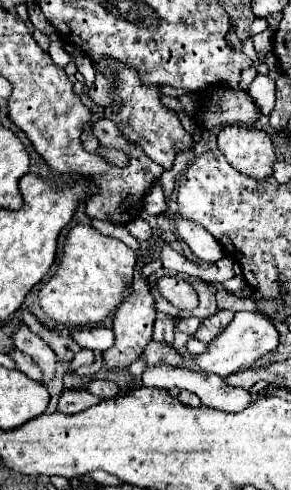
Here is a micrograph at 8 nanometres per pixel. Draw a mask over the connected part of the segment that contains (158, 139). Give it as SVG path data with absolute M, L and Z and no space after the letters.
M101 58L99 62L93 62L93 68L95 82L89 86L87 94L97 106L103 108L105 118L117 122L117 126L125 130L125 136L133 138L145 150L145 154L153 158L153 162L169 170L177 152L193 148L191 134L183 130L177 112L161 102L161 86L143 86L139 74L115 58Z

